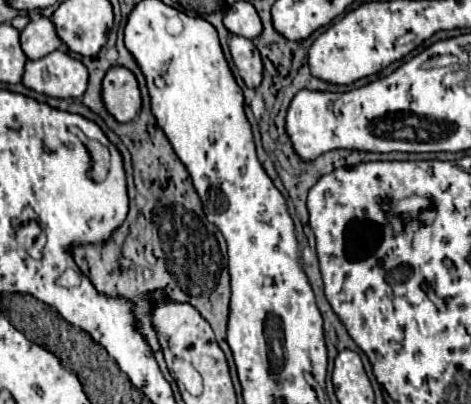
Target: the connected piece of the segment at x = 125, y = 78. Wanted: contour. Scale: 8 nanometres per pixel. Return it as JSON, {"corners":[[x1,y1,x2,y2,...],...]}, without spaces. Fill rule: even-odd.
{"corners":[[112,66,102,80,102,104,118,122,130,122,142,104,136,76,122,66]]}

